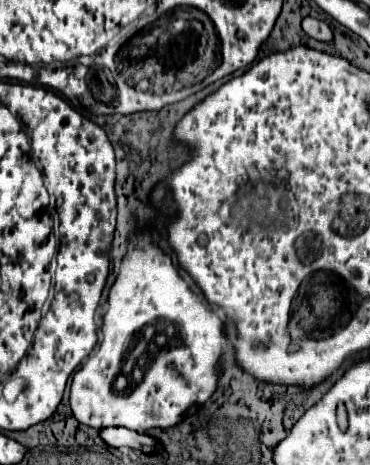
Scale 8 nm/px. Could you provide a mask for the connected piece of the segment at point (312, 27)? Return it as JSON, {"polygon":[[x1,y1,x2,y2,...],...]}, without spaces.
{"polygon":[[304,18,302,20,302,28,304,28,304,32,310,36,310,38,314,38,314,40,320,40,320,42,332,42,332,30,330,30,330,26,326,24,326,22,322,22,322,20,316,20,316,18]]}

